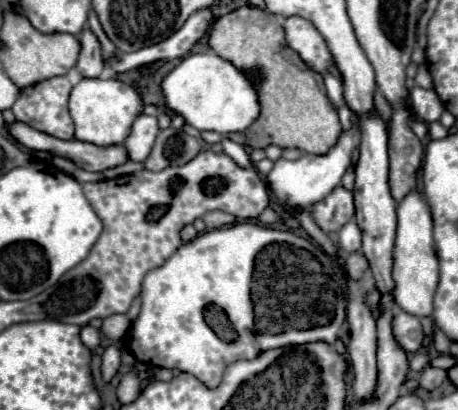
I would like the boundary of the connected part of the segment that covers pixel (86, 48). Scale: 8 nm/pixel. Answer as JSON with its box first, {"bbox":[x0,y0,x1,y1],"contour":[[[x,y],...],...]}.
{"bbox":[77,30,105,78],"contour":[[[85,30],[81,36],[81,56],[79,56],[79,62],[77,62],[77,70],[83,78],[99,78],[105,70],[105,64],[103,64],[103,56],[101,56],[101,46],[99,46],[99,40],[95,38],[93,32]]]}

